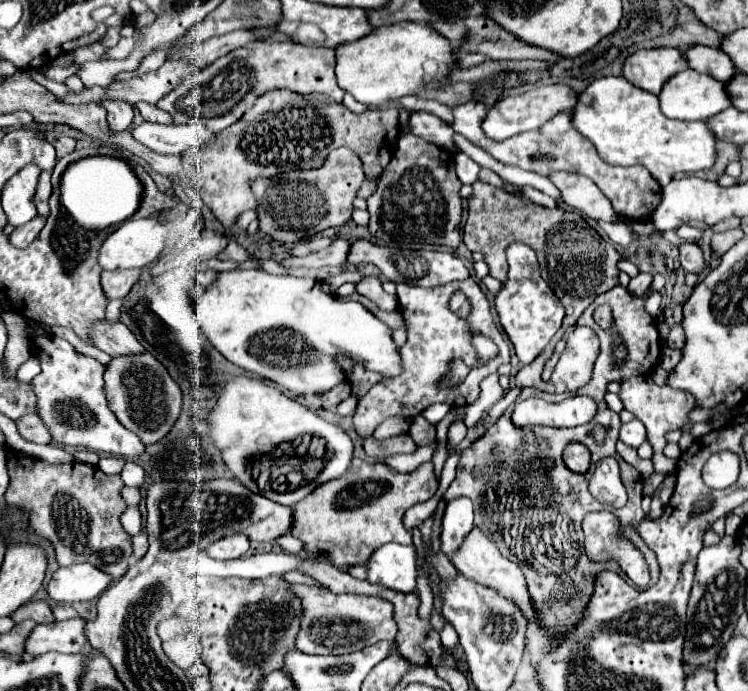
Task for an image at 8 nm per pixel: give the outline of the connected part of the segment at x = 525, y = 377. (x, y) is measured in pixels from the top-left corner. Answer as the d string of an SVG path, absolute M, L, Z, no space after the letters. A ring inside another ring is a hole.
M548 343L548 347L530 363L530 365L522 365L520 367L520 371L516 373L516 381L514 381L514 387L528 387L528 385L532 385L532 387L538 387L538 389L542 389L544 387L544 381L542 381L542 367L544 367L544 363L550 359L550 355L552 355L552 351L554 351L554 345L552 343Z

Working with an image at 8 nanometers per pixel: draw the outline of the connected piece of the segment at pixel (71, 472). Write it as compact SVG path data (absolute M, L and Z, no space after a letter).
M8 451L10 487L4 495L8 507L28 513L28 525L52 541L60 567L74 563L90 563L118 581L132 559L130 535L122 529L118 517L126 509L120 497L120 475L104 475L84 463L48 465L24 453Z

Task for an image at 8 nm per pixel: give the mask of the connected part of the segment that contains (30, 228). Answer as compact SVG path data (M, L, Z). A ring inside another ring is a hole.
M34 217L32 221L14 227L14 231L8 235L8 241L12 247L24 249L28 247L28 243L32 243L32 239L36 239L36 235L40 233L40 227L44 227L46 217Z

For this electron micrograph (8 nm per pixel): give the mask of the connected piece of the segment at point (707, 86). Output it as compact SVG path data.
M692 69L672 75L672 79L668 79L662 91L658 93L658 99L660 99L662 113L668 115L670 119L680 119L680 121L704 121L732 105L728 95L724 93L722 81L716 81L710 75L702 75Z

